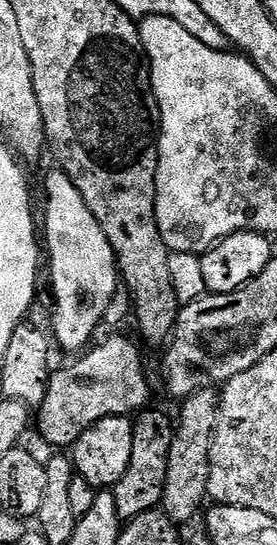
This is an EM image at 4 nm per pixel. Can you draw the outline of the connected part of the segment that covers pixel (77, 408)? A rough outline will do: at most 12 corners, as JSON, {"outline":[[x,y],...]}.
{"outline":[[127,337],[88,348],[47,378],[37,410],[51,445],[148,404]]}

